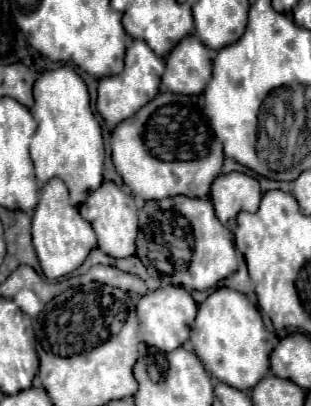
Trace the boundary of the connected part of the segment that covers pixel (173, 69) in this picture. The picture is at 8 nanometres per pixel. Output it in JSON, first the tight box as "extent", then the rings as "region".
{"extent":[163,35,211,95],"region":[[[187,35],[167,55],[163,85],[171,93],[199,95],[211,79],[211,51],[195,37]]]}

